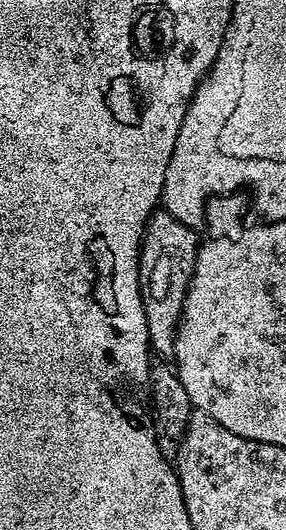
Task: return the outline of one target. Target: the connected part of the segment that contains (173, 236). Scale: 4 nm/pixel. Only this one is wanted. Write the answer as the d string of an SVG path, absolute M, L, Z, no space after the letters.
M156 210L147 219L147 226L143 230L143 242L139 245L139 293L145 310L145 326L149 330L152 349L163 358L171 358L175 354L175 329L179 327L185 294L195 269L195 258L201 243L200 237L195 236L198 236L196 229L177 222L173 214Z

